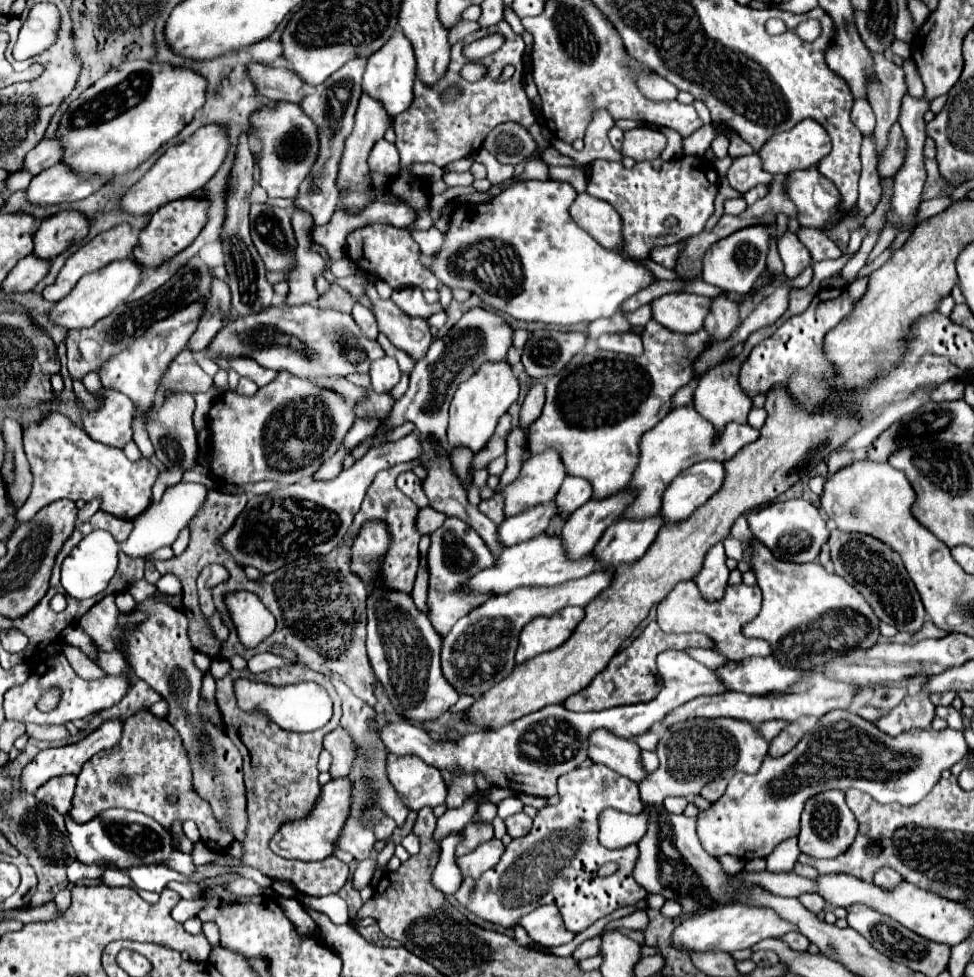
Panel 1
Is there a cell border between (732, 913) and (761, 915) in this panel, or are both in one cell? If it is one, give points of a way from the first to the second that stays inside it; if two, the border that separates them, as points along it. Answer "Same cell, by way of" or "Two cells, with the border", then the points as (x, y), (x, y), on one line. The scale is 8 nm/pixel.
Same cell, by way of (741, 920)

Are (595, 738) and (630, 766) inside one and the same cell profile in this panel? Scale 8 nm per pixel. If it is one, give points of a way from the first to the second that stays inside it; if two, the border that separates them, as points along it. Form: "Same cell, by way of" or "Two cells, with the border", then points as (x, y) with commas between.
Same cell, by way of (628, 755)

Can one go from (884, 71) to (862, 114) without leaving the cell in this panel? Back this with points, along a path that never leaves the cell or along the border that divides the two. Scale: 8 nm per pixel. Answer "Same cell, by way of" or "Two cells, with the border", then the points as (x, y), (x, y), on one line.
Two cells, with the border (867, 100), (871, 103), (873, 112), (876, 116), (876, 128), (872, 136)

